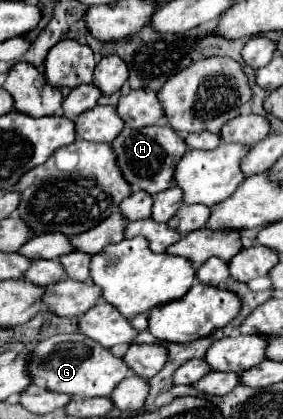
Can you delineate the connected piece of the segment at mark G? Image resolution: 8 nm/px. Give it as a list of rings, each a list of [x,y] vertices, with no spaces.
[[[79,333],[43,339],[29,351],[29,375],[33,383],[73,397],[107,397],[129,373],[131,371],[123,359],[115,357],[109,349]]]

